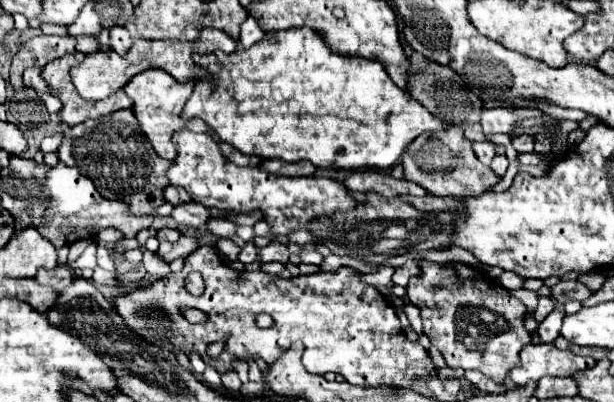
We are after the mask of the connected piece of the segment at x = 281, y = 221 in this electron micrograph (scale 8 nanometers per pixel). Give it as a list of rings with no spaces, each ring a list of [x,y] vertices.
[[[181,130],[175,134],[175,144],[179,148],[179,156],[167,172],[171,184],[185,188],[195,202],[201,202],[207,208],[231,212],[261,210],[263,218],[271,226],[271,232],[263,244],[257,244],[259,248],[267,246],[277,236],[289,236],[293,230],[305,228],[315,218],[333,216],[335,212],[351,210],[357,204],[345,184],[333,178],[289,178],[269,174],[261,168],[239,168],[223,156],[217,142],[207,132],[197,134],[191,130]]]

